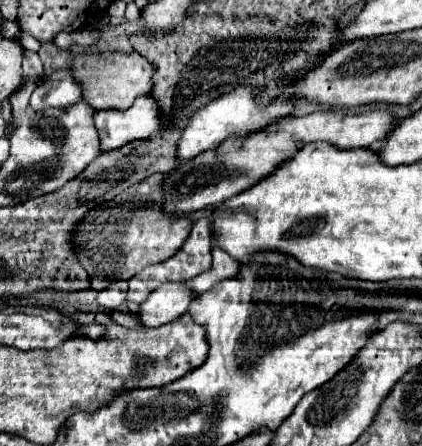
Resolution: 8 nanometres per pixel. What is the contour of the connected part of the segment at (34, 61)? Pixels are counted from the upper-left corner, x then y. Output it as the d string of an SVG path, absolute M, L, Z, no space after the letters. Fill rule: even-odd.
M26 52L24 56L24 82L40 82L44 78L44 66L36 52Z

